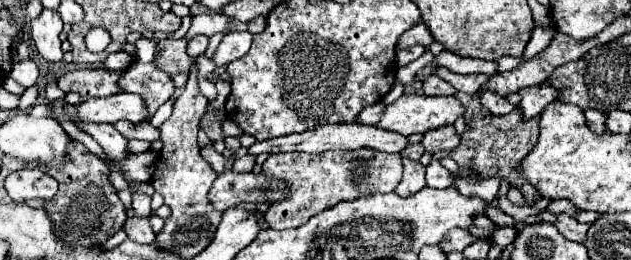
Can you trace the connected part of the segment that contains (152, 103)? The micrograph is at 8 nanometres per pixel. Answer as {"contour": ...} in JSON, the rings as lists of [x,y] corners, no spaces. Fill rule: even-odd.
{"contour":[[[135,61],[133,65],[129,65],[121,79],[117,81],[117,87],[121,91],[129,91],[129,93],[137,93],[145,105],[147,105],[147,113],[149,117],[155,115],[155,111],[173,95],[175,87],[171,77],[163,75],[163,71],[159,71],[155,67],[155,63],[139,63]]]}

